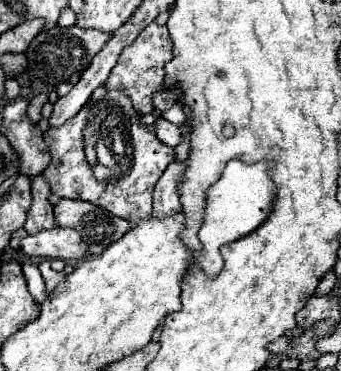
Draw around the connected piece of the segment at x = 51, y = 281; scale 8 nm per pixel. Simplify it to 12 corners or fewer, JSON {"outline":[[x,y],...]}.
{"outline":[[50,260],[40,264],[40,274],[50,294],[62,282],[64,272],[54,272]]}

